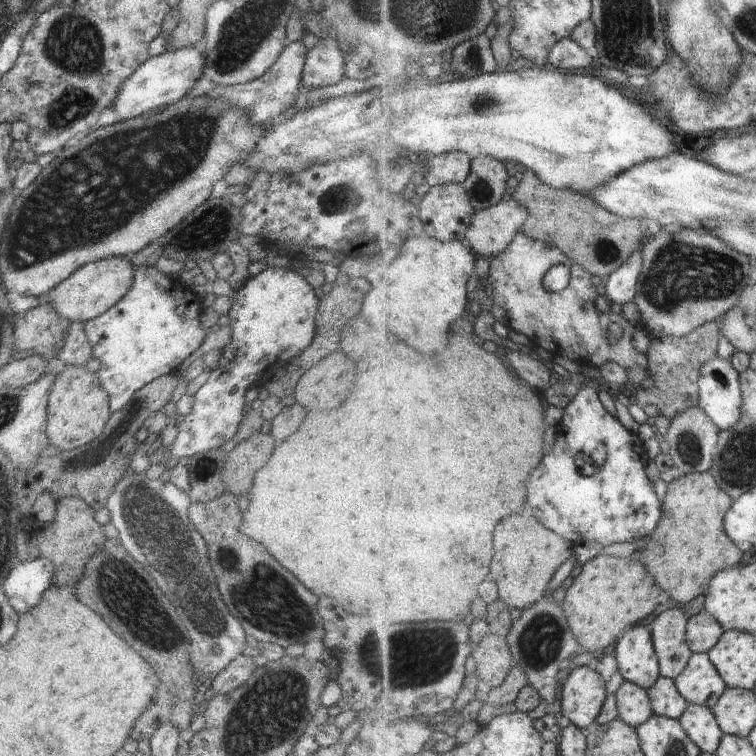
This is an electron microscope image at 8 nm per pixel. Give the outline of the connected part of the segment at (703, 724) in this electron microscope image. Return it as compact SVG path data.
M690 703L689 711L681 722L690 738L700 746L703 753L718 753L726 733L722 730L712 709Z

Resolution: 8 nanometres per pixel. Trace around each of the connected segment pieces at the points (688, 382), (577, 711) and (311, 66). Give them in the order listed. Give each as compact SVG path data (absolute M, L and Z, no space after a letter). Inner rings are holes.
M710 322L694 330L689 336L657 337L646 352L650 367L647 369L648 378L642 382L644 388L640 392L640 402L655 405L670 421L678 418L688 408L698 408L701 404L699 383L702 368L718 358L720 329L719 322ZM645 384L651 386L645 387Z
M584 660L569 674L560 706L572 725L586 730L599 721L609 696L604 676L595 671L590 661Z
M324 36L310 41L300 83L315 89L338 84L344 76L343 46Z

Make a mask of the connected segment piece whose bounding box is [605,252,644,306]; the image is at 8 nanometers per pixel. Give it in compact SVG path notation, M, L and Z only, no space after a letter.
M636 252L626 265L614 272L605 289L605 295L612 303L624 306L628 302L635 301L642 268L644 268L644 253Z

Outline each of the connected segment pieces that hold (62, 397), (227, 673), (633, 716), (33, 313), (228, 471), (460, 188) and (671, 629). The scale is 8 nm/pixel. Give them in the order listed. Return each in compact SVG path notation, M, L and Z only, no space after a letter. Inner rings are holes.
M66 365L54 378L47 403L47 437L49 443L60 451L72 451L103 435L111 412L108 394L102 390L96 373L85 366Z
M242 655L215 677L211 688L216 695L229 694L245 684L256 667L254 658Z
M625 681L616 696L621 713L620 718L626 724L638 729L655 716L648 689L638 686L634 682Z
M51 304L36 306L14 320L14 359L39 355L47 362L58 357L64 347L70 321L54 312Z
M253 432L249 438L237 442L225 456L221 477L228 493L235 497L250 495L255 474L268 464L275 444L270 433L264 432Z
M461 184L434 185L431 191L418 201L420 218L426 225L430 222L430 216L446 216L448 220L448 232L446 238L462 238L465 240L466 232L472 224L472 218L477 209L470 202L468 190Z
M672 605L650 625L661 660L661 677L677 680L693 659L687 635L689 618L681 606Z

